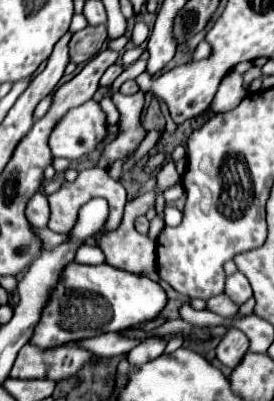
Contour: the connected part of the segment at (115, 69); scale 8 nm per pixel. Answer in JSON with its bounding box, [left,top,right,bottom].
[99,63,123,87]

